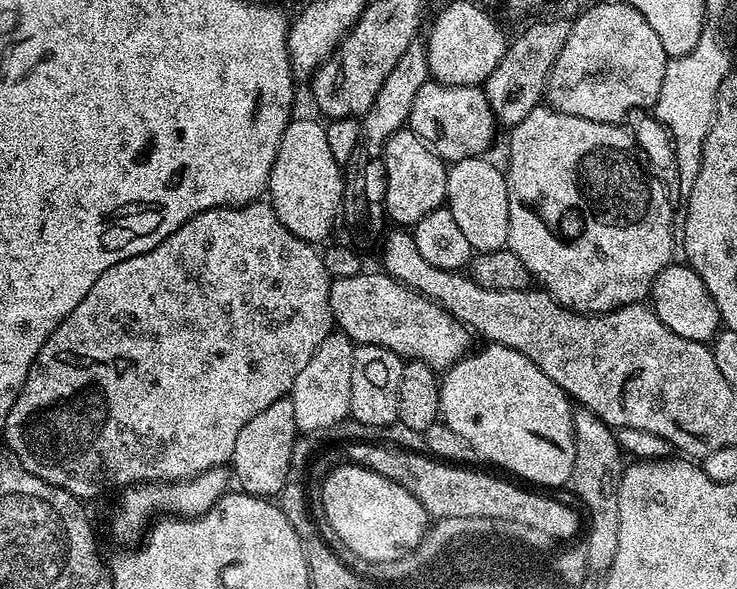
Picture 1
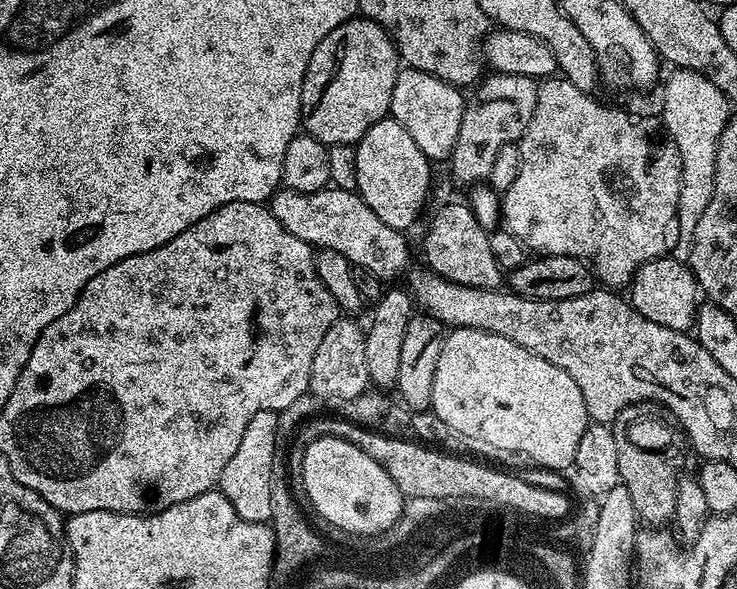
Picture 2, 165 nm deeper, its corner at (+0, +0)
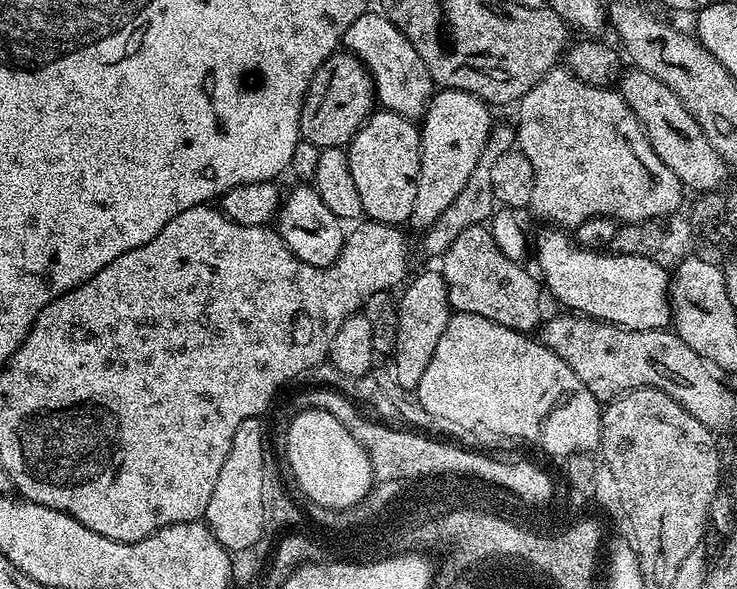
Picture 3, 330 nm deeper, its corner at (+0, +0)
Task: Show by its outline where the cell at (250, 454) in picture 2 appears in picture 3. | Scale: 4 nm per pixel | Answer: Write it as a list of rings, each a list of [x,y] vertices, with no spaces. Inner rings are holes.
[[[259,416],[246,418],[238,430],[234,430],[234,442],[230,442],[230,454],[222,462],[218,482],[214,482],[214,494],[210,494],[210,506],[206,506],[202,520],[214,534],[217,542],[234,554],[254,546],[254,542],[265,539],[266,513],[262,502],[264,469],[264,423]]]

